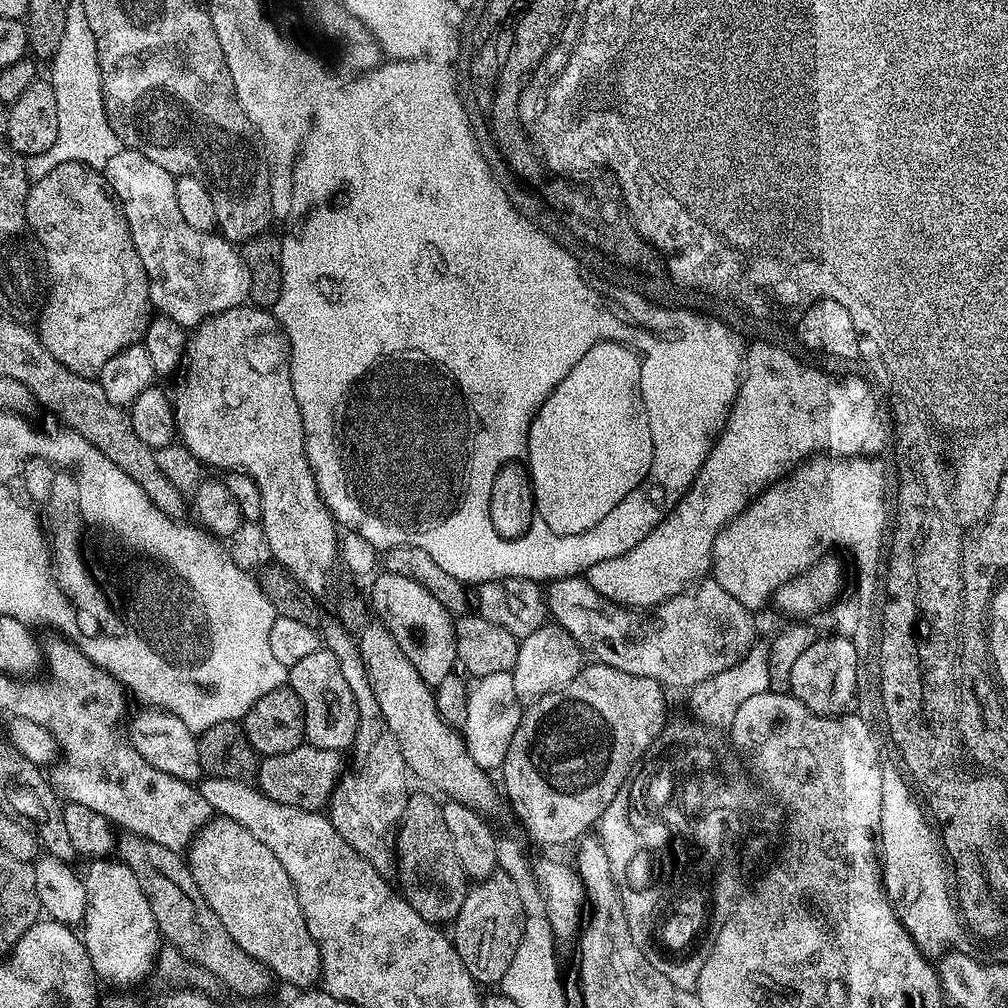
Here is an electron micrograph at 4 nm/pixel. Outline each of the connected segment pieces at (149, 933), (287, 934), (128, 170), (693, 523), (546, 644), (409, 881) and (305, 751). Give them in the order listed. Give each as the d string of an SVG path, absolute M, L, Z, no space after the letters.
M116 858L107 859L93 859L91 863L88 864L88 869L83 869L82 879L84 881L84 889L86 890L86 910L84 911L84 918L82 921L82 939L84 941L84 949L86 954L90 958L92 963L92 971L96 973L97 977L101 981L104 980L108 984L113 984L113 989L116 990L128 990L131 984L140 984L149 975L153 975L154 969L156 967L156 957L160 955L160 949L162 947L162 937L158 926L154 922L154 910L150 910L150 902L146 898L146 894L142 894L142 886L138 886L138 878L134 878L134 870L130 870L128 865L121 862Z
M225 816L209 820L192 837L186 863L202 898L226 926L226 934L246 954L265 964L277 981L285 980L296 990L304 990L321 979L320 951L306 930L290 874L246 826L238 826Z
M121 147L120 152L110 158L110 162L102 170L102 176L111 195L120 205L120 211L124 213L134 250L138 250L138 258L142 258L142 266L146 270L148 296L159 315L168 316L185 330L195 330L202 321L231 308L241 307L248 300L252 283L244 259L240 257L233 241L225 240L219 234L190 230L190 226L186 226L186 221L178 210L175 176L144 154L126 147Z
M746 394L741 400L732 403L726 426L720 437L714 442L706 462L702 462L702 470L698 470L698 478L690 486L690 490L676 503L676 508L634 550L626 550L626 554L618 554L618 558L606 558L606 562L598 562L590 566L586 573L588 585L604 600L611 600L633 610L651 610L664 600L678 594L683 588L695 584L709 575L712 567L712 551L718 534L730 521L747 508L769 484L783 480L789 472L800 467L796 461L796 400L788 400L783 394Z
M546 622L541 628L534 630L534 634L520 640L518 662L511 670L514 694L518 694L522 702L537 700L551 692L559 694L566 685L574 682L585 660L585 653L565 628L555 622Z
M413 791L409 795L402 810L400 826L396 829L396 872L400 876L398 888L422 918L435 926L444 926L447 920L448 923L455 921L458 910L462 910L470 880L454 854L441 801L435 795L424 792Z
M305 742L286 754L263 757L259 761L254 780L260 791L274 798L274 802L282 802L282 806L298 806L302 810L319 812L331 800L332 792L345 771L345 761L340 759L342 756L339 752L315 748L314 745Z

